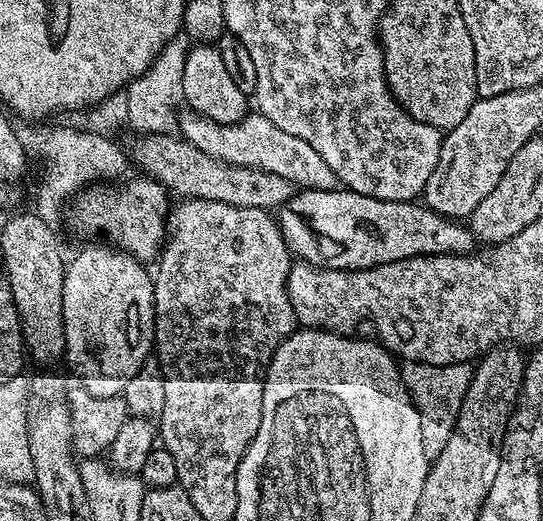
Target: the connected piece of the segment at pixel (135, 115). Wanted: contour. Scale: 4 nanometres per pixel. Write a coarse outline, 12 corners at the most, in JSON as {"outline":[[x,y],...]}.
{"outline":[[189,36],[126,85],[128,127],[174,135]]}

